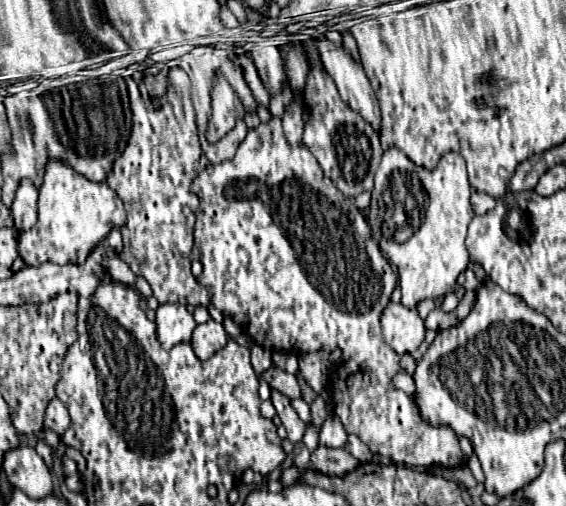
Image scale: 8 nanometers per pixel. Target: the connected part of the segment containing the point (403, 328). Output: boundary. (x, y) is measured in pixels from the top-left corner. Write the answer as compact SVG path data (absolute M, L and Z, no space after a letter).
M390 302L388 308L382 312L382 336L394 352L398 352L398 354L414 352L424 342L424 336L426 336L424 320L418 316L418 310L406 310L402 304Z

